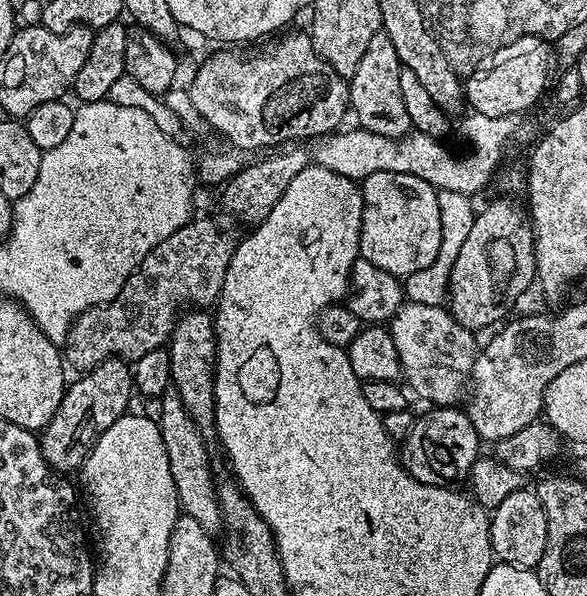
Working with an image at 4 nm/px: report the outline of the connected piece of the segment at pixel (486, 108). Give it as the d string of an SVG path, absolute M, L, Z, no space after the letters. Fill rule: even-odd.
M528 34L507 48L499 48L495 57L480 70L464 79L465 100L468 109L483 116L505 117L512 114L524 115L541 98L549 82L549 65L555 62L555 54L546 39Z

